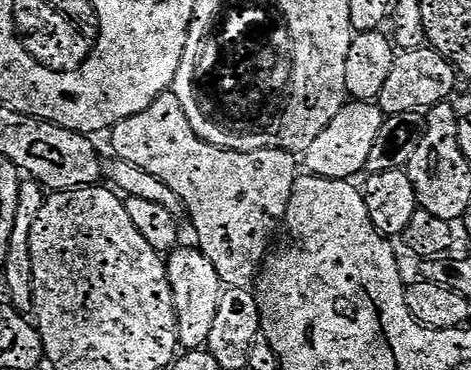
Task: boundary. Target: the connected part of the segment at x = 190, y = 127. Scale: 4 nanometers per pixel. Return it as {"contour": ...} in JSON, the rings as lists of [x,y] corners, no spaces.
{"contour":[[[167,91],[156,98],[150,106],[119,125],[109,130],[110,145],[114,148],[114,157],[119,161],[127,161],[140,171],[148,171],[148,175],[156,175],[160,183],[172,187],[176,195],[184,203],[189,224],[194,224],[198,232],[197,248],[204,256],[218,261],[216,273],[220,275],[222,284],[234,281],[231,289],[250,289],[261,274],[261,267],[268,255],[276,234],[286,219],[286,208],[294,190],[294,178],[299,176],[300,169],[294,166],[295,154],[285,153],[283,149],[258,149],[255,153],[240,153],[237,149],[218,149],[207,143],[199,133],[196,125],[190,122],[186,109],[174,91]]]}

